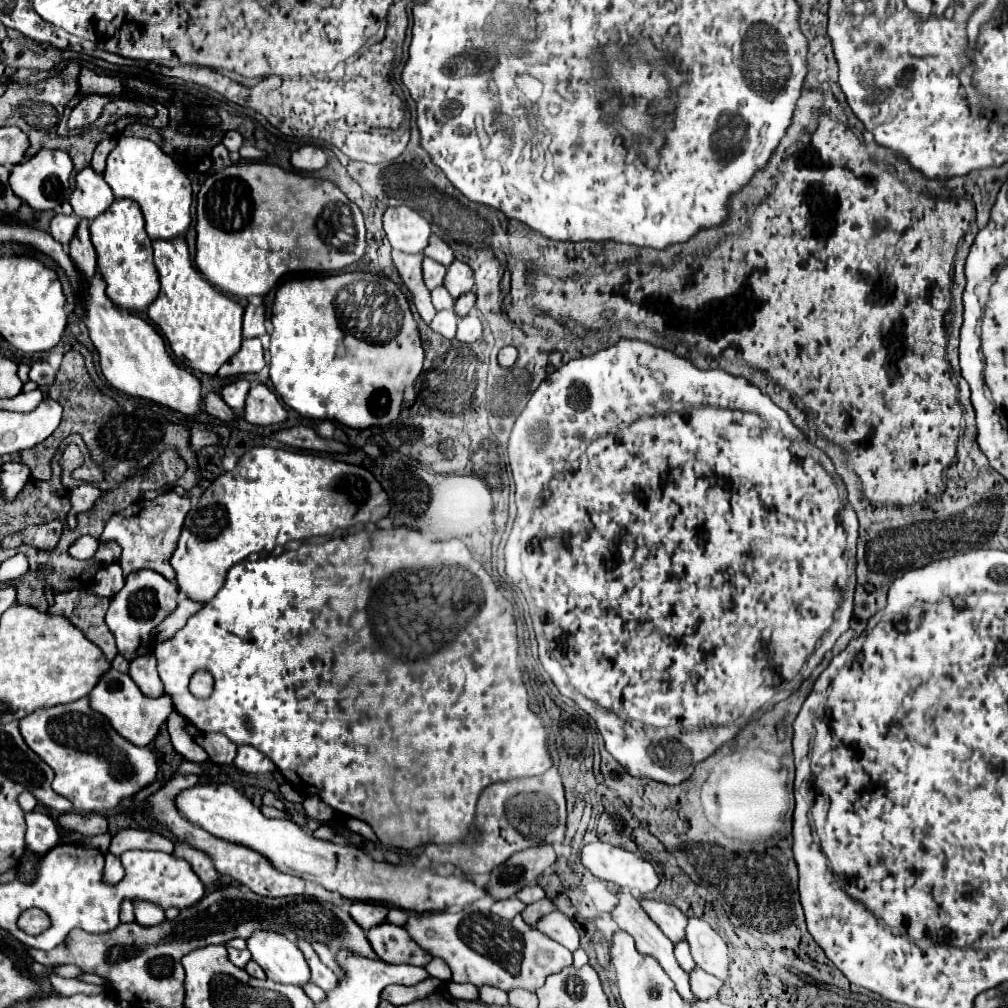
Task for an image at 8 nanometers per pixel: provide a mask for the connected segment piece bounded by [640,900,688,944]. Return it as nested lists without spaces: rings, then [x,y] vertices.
[[[640,900],[646,914],[658,924],[658,928],[668,936],[674,944],[686,940],[684,926],[688,924],[688,918],[672,904],[666,902],[654,902],[654,900]]]

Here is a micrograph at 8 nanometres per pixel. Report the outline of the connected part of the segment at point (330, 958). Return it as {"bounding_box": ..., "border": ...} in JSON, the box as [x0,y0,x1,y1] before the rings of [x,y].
{"bounding_box":[312,941,340,974],"border":[[[316,941],[312,942],[312,946],[322,963],[328,966],[328,968],[330,968],[335,974],[340,974],[340,966],[338,966],[335,954],[328,948],[328,946]]]}

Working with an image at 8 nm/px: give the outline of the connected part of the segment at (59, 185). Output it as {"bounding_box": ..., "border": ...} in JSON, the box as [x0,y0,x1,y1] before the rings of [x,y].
{"bounding_box":[10,150,74,210],"border":[[[40,150],[34,158],[16,164],[10,174],[10,188],[34,210],[58,210],[60,204],[70,194],[70,176],[74,164],[66,152],[60,150]]]}

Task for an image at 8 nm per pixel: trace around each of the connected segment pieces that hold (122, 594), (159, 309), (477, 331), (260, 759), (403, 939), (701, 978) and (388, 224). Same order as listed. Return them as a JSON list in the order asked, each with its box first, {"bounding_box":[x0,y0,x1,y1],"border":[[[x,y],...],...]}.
[{"bounding_box":[106,570,178,660],"border":[[[138,570],[126,576],[126,584],[124,588],[112,596],[110,608],[106,612],[106,624],[112,630],[116,644],[118,644],[118,652],[132,660],[138,658],[140,654],[148,654],[154,646],[152,640],[152,630],[166,620],[178,606],[176,598],[178,598],[178,586],[170,580],[166,580],[162,574],[154,572],[154,570]]]},{"bounding_box":[148,238,244,374],"border":[[[184,238],[152,242],[152,246],[162,288],[158,298],[148,306],[148,316],[170,342],[176,358],[180,358],[192,370],[216,374],[218,368],[240,350],[244,308],[208,284],[206,278],[192,266]]]},{"bounding_box":[456,312,482,344],"border":[[[470,312],[468,316],[460,318],[458,322],[458,332],[456,332],[456,340],[464,342],[464,344],[472,344],[482,336],[482,322],[476,316],[476,312]]]},{"bounding_box":[234,746,276,774],"border":[[[240,746],[234,764],[244,770],[244,772],[252,772],[252,774],[262,774],[262,772],[274,772],[276,766],[270,758],[266,758],[260,750],[252,748],[252,746]]]},{"bounding_box":[366,924,432,966],"border":[[[380,924],[366,932],[372,950],[378,954],[380,960],[388,964],[412,964],[412,966],[426,966],[432,962],[432,954],[422,950],[402,926],[394,924]]]},{"bounding_box":[690,968,722,1000],"border":[[[696,968],[696,970],[690,974],[690,988],[692,988],[692,992],[694,992],[700,1000],[712,1000],[712,998],[718,998],[718,996],[720,996],[722,982],[720,982],[718,978],[714,978],[712,974]]]},{"bounding_box":[384,206,430,254],"border":[[[390,206],[384,212],[384,232],[394,250],[416,254],[428,246],[430,224],[408,206]]]}]

